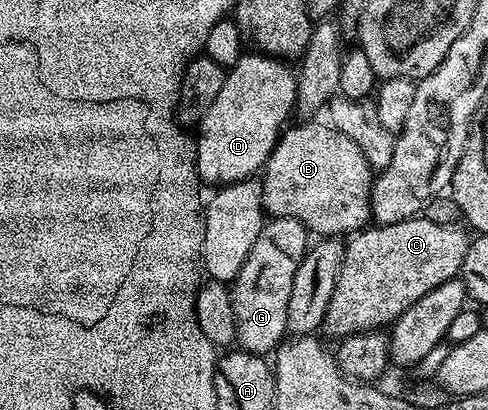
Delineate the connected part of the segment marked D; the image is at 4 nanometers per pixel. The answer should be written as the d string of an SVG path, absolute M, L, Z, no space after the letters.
M242 54L226 71L215 103L200 122L201 133L195 136L197 172L206 185L234 184L256 177L264 169L284 120L294 115L297 107L298 73L285 64L284 59L268 54Z

